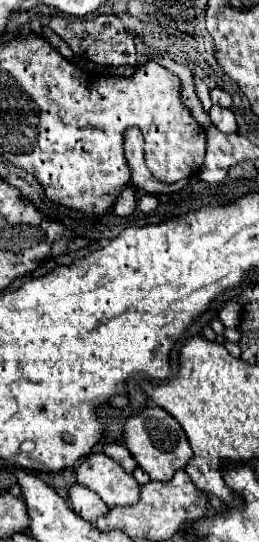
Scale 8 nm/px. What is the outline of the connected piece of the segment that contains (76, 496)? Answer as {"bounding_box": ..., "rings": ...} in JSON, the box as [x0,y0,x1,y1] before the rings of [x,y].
{"bounding_box":[69,485,109,523],"rings":[[[73,485],[69,489],[69,497],[71,497],[73,511],[89,523],[93,523],[99,517],[109,513],[109,507],[93,491],[87,491],[87,487],[83,487],[83,485]]]}

